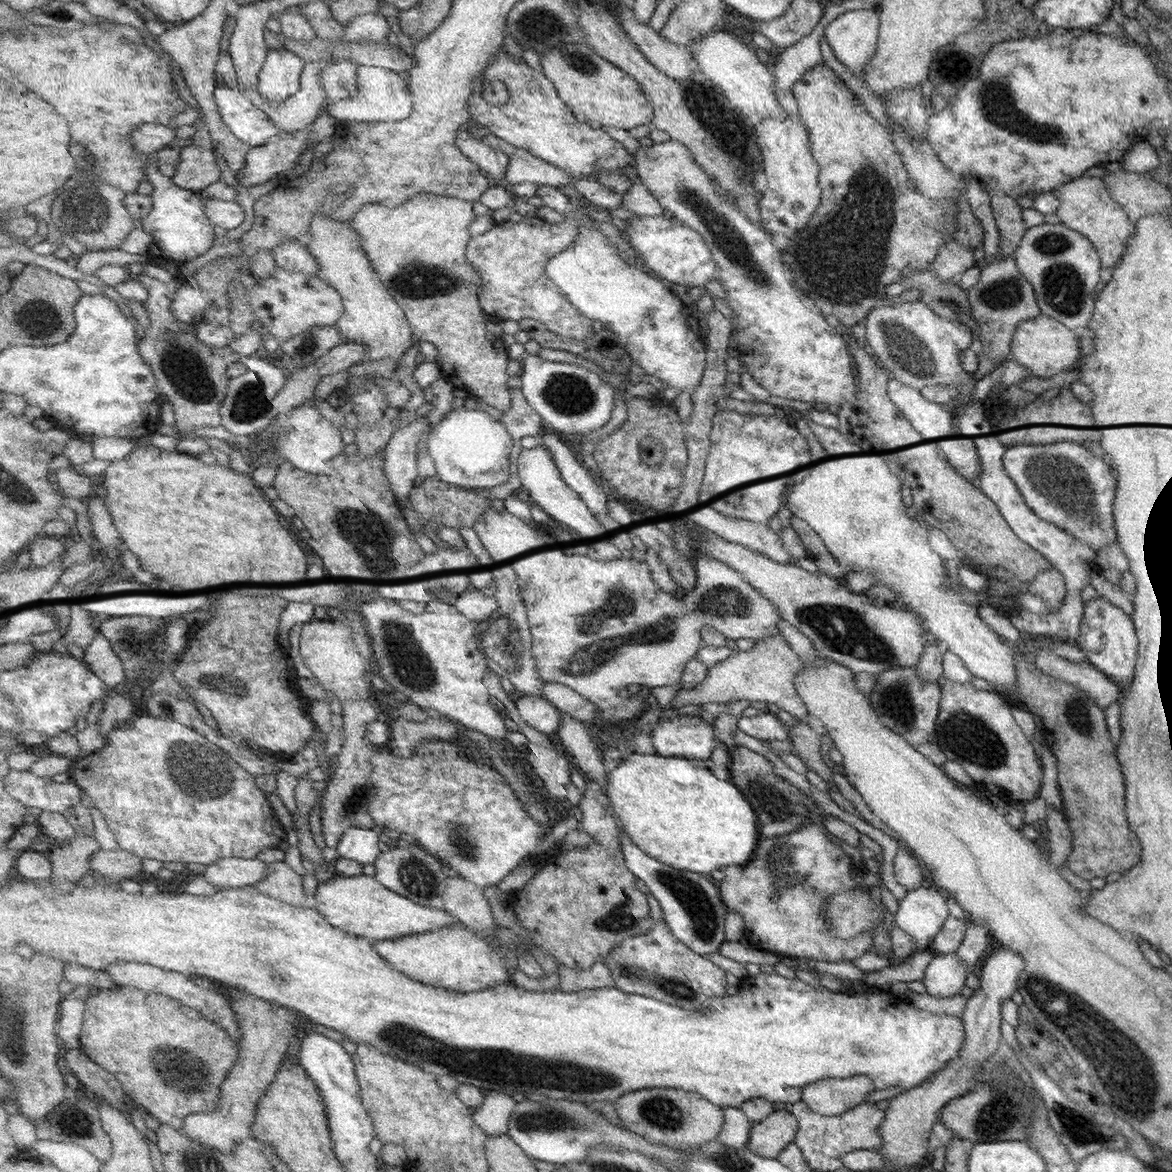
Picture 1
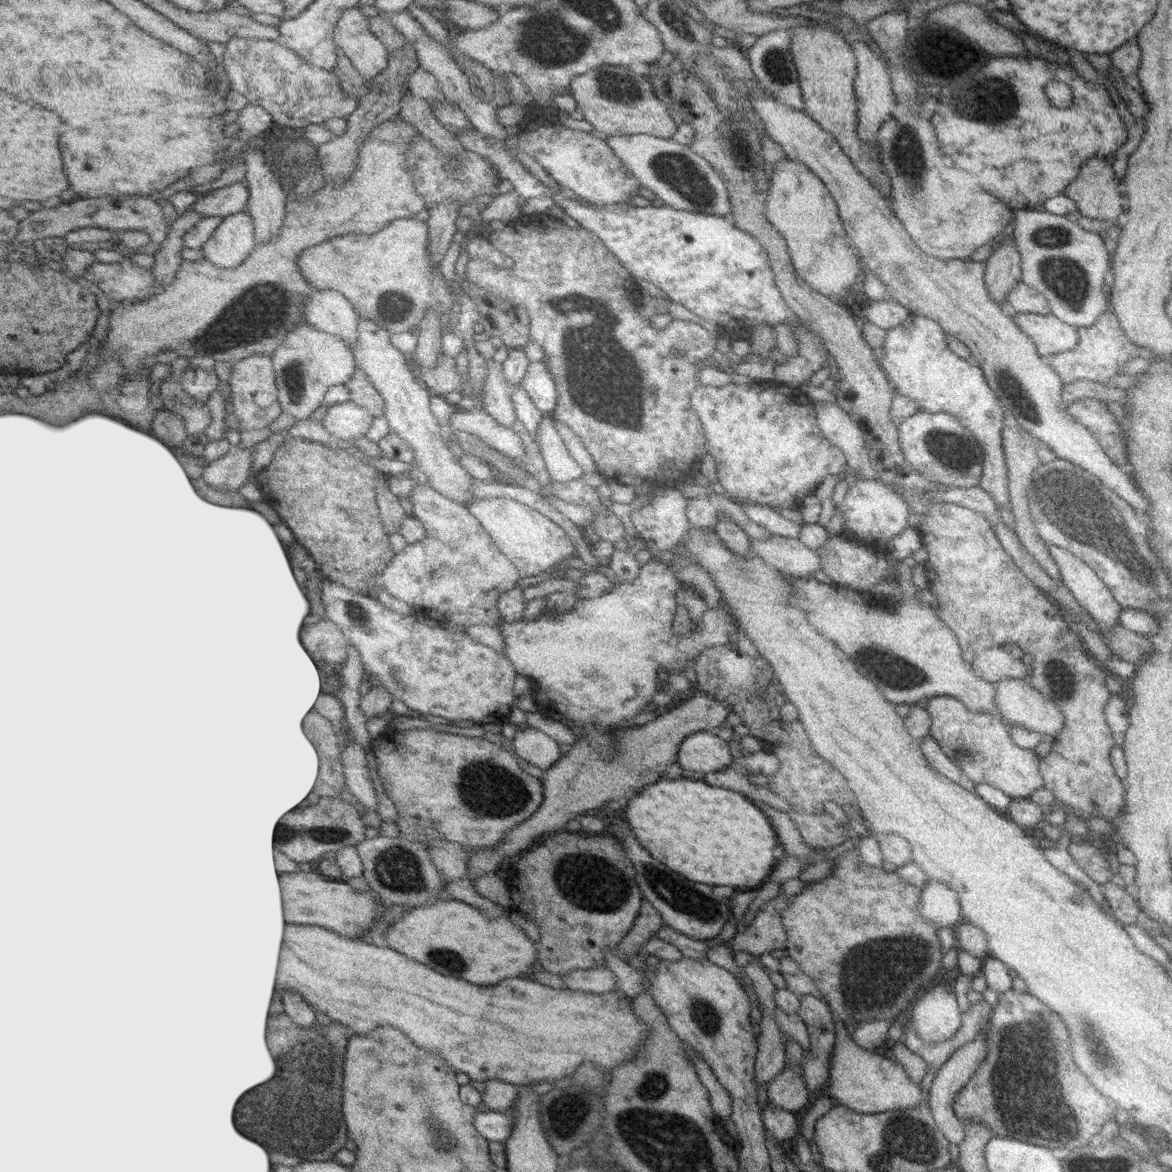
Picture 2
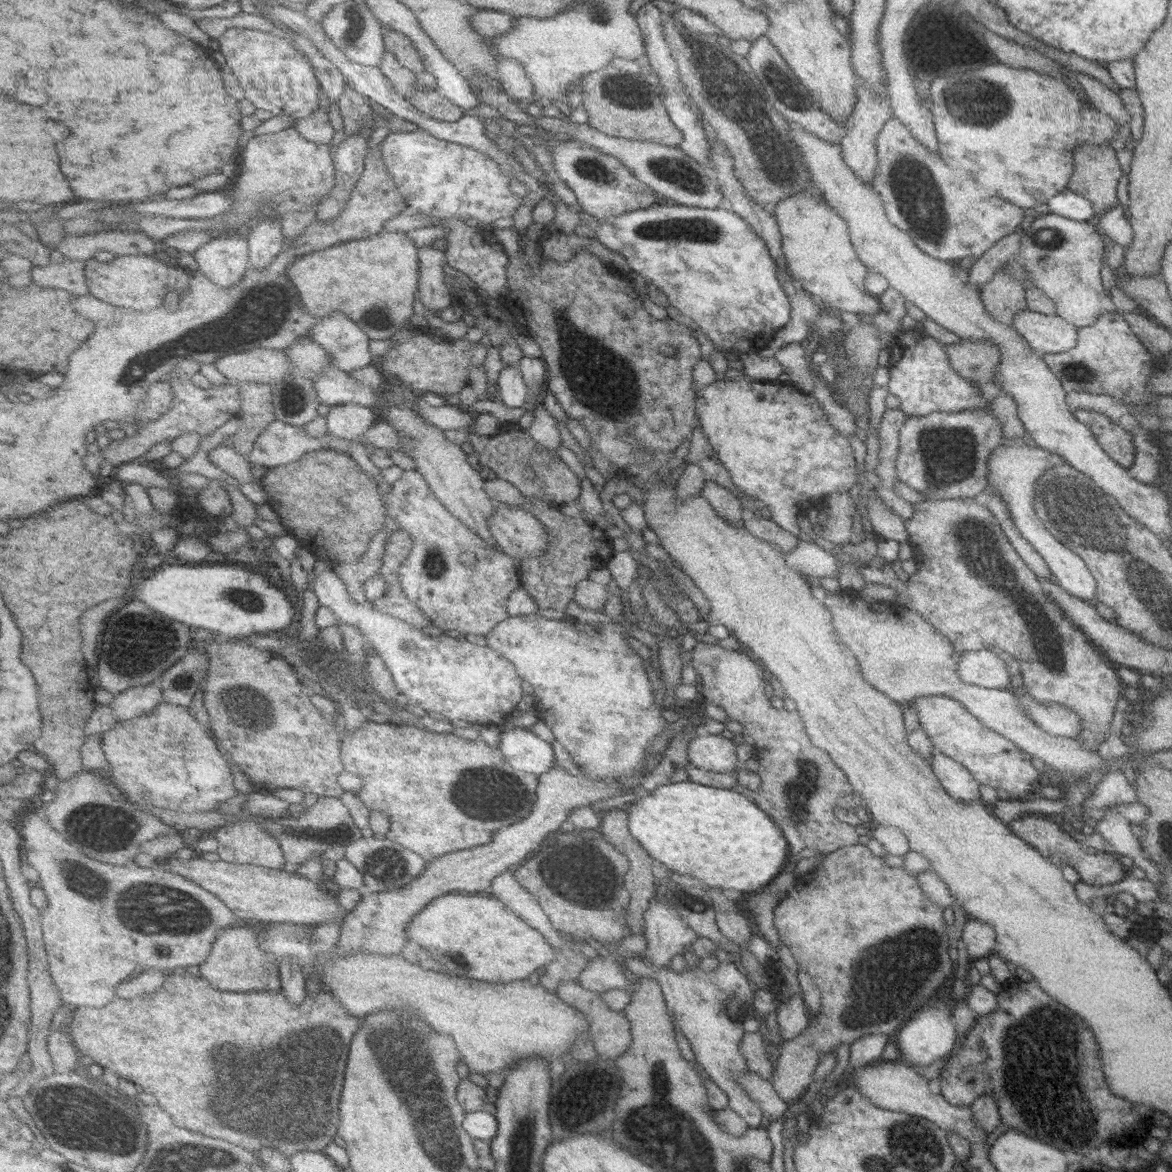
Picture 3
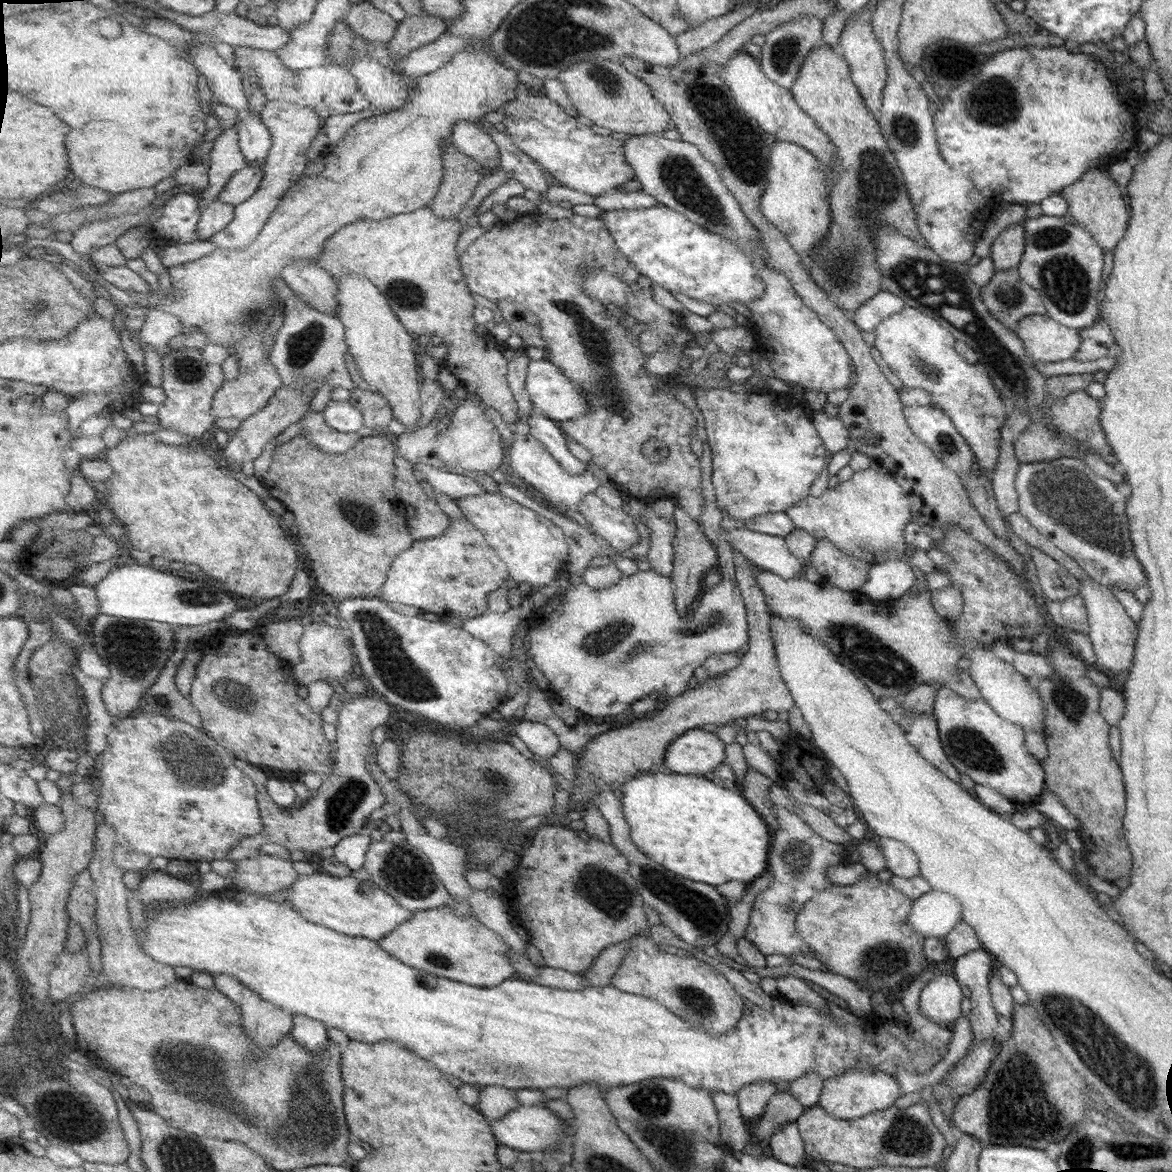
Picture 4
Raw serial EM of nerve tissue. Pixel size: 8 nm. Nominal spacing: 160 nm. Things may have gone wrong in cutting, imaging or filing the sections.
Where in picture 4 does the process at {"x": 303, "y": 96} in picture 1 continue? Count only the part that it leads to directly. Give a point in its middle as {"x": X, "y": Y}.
{"x": 294, "y": 127}

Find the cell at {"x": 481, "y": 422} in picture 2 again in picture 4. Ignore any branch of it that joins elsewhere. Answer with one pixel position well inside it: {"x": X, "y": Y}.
{"x": 529, "y": 458}

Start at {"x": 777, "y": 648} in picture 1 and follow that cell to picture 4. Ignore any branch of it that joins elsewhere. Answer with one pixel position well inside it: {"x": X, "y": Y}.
{"x": 619, "y": 756}

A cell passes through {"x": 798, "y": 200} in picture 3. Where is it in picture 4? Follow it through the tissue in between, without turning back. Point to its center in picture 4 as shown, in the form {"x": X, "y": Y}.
{"x": 797, "y": 201}

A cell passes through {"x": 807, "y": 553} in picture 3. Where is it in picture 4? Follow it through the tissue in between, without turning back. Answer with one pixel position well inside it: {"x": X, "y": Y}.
{"x": 767, "y": 553}

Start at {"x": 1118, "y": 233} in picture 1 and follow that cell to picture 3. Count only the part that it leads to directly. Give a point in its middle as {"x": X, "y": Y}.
{"x": 1096, "y": 172}

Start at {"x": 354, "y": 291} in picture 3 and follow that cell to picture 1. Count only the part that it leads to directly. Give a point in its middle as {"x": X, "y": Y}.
{"x": 420, "y": 249}

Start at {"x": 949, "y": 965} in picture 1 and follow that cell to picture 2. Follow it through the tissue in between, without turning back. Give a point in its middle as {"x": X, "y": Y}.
{"x": 935, "y": 1016}

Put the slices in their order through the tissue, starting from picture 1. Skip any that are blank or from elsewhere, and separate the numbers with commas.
1, 4, 2, 3

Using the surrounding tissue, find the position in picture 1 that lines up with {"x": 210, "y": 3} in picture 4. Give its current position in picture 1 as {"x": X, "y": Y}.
{"x": 206, "y": 0}

